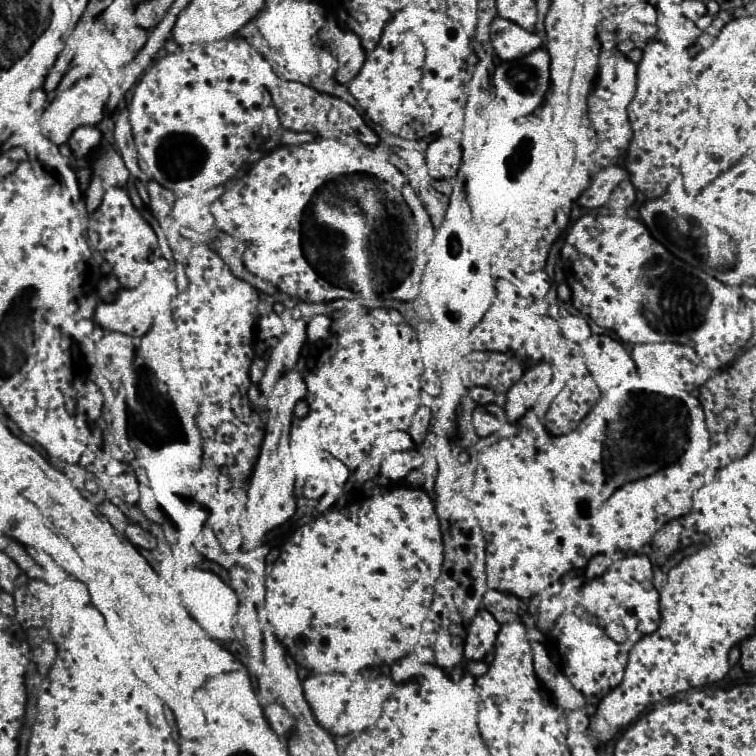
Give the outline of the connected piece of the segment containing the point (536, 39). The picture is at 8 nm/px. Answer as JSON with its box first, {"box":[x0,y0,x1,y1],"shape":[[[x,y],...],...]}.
{"box":[492,18,542,60],"shape":[[[496,18],[492,22],[492,44],[502,60],[512,60],[538,48],[542,44],[542,38],[516,26],[510,20]]]}

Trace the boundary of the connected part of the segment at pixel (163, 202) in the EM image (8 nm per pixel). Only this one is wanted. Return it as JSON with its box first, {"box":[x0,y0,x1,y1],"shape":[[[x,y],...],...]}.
{"box":[146,180,174,212],"shape":[[[154,180],[146,184],[148,192],[150,192],[150,210],[152,212],[170,212],[172,204],[174,204],[174,196],[170,190],[162,188],[160,184],[156,184]]]}

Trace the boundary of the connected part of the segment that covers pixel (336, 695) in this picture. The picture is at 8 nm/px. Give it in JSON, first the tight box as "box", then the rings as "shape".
{"box":[302,672,398,738],"shape":[[[310,672],[302,680],[304,698],[310,704],[314,720],[334,738],[358,734],[376,726],[376,722],[382,716],[382,704],[392,696],[396,686],[398,684],[390,676],[384,676],[384,674],[370,680],[364,680],[364,678],[350,680],[342,672],[330,672],[330,674]]]}

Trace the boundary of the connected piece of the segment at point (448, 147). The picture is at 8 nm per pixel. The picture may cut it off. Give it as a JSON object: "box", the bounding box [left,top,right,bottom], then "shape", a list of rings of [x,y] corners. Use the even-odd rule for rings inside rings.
{"box":[426,138,460,178],"shape":[[[440,138],[436,142],[430,142],[426,150],[426,168],[432,178],[456,178],[460,168],[460,146],[452,138]]]}

